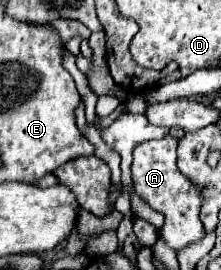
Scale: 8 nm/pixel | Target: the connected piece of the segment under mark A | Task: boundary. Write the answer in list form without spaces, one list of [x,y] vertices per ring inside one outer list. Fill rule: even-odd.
[[[166,135],[164,139],[160,141],[146,141],[142,145],[138,145],[134,149],[134,163],[132,163],[132,179],[134,179],[134,191],[136,195],[146,203],[150,205],[152,209],[164,213],[166,221],[164,221],[164,227],[160,229],[160,237],[166,239],[166,243],[172,247],[172,249],[182,249],[194,241],[200,241],[202,235],[204,235],[204,225],[200,223],[198,215],[200,215],[200,207],[202,207],[202,189],[198,185],[194,185],[190,179],[186,179],[186,175],[182,175],[176,167],[176,145],[178,141],[172,137],[172,135]]]

